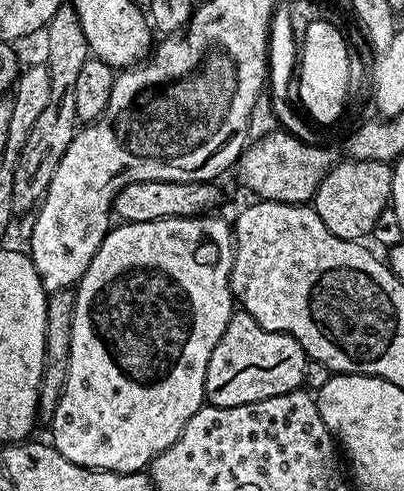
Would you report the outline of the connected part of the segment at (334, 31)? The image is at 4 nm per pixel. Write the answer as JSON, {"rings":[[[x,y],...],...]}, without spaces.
{"rings":[[[320,18],[307,27],[306,36],[299,43],[299,67],[295,72],[295,92],[303,107],[309,111],[313,120],[321,124],[333,124],[345,108],[345,99],[349,96],[349,44],[345,36],[327,18]]]}

